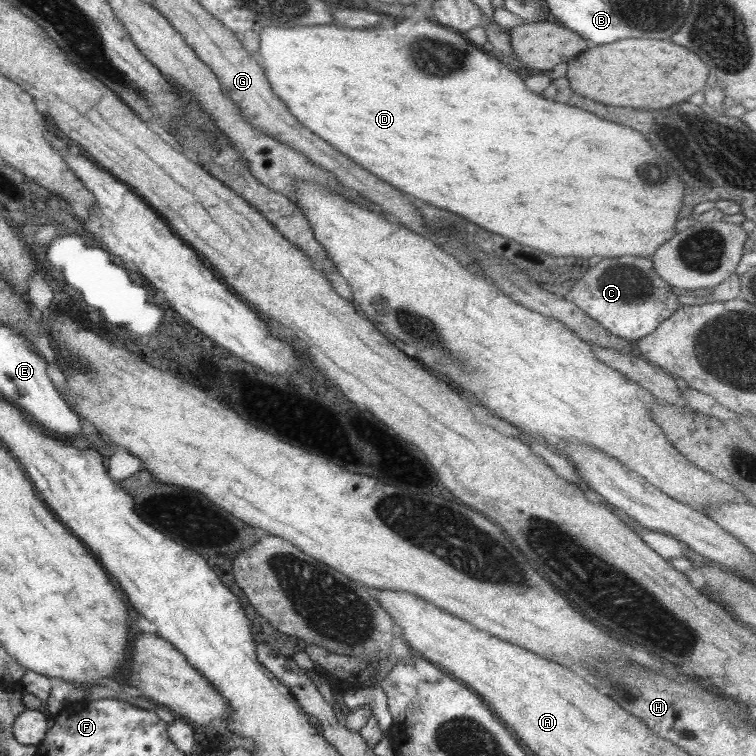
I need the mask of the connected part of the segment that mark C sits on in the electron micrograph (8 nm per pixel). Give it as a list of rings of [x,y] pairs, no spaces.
[[[650,257],[602,258],[573,286],[575,288],[569,292],[571,296],[568,299],[577,308],[596,320],[609,334],[632,343],[651,334],[660,322],[681,306],[671,293],[669,284],[654,271]]]

